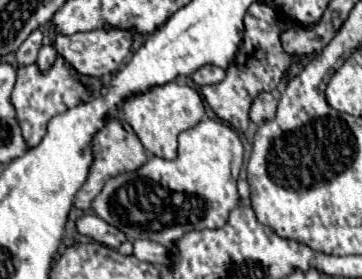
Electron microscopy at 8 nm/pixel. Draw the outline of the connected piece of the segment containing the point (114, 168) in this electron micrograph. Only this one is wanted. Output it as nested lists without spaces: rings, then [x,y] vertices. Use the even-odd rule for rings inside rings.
[[[107,116],[105,120],[105,126],[93,136],[91,140],[91,150],[93,150],[93,164],[89,168],[89,176],[85,180],[85,184],[81,186],[81,190],[75,194],[75,200],[73,200],[73,206],[79,208],[79,210],[89,210],[91,206],[91,200],[101,192],[103,184],[121,174],[121,172],[131,172],[131,170],[137,170],[145,160],[147,160],[147,154],[145,154],[145,148],[143,144],[139,142],[139,138],[133,134],[133,132],[127,132],[123,128],[123,124],[113,118],[113,116]]]

